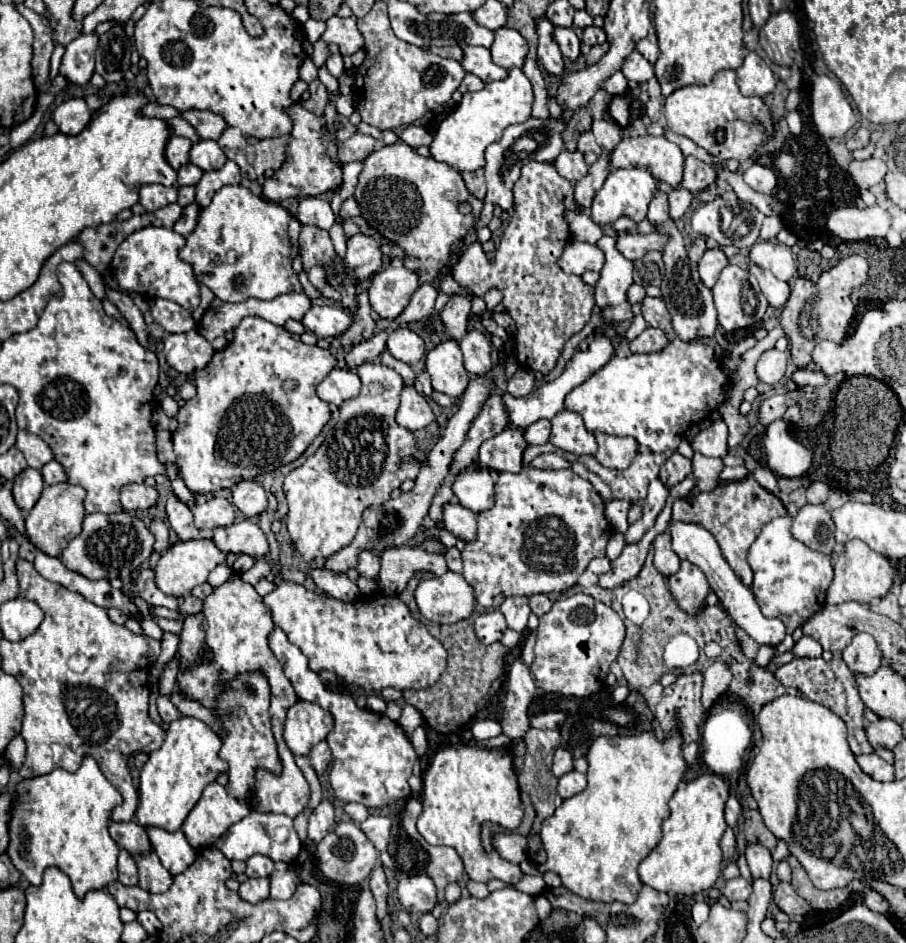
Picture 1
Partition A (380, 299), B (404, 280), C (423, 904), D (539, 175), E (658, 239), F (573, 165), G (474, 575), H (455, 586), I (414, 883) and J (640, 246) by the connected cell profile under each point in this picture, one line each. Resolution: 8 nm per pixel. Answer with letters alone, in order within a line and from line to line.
A B
C I
D
E J
F
G
H

